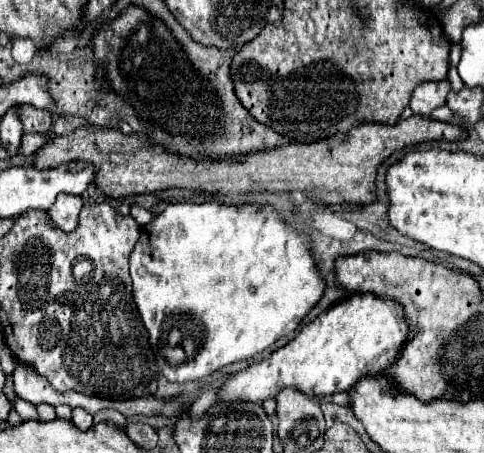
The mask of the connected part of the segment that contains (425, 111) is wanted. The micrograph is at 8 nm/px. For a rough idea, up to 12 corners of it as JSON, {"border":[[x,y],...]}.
{"border":[[428,81],[412,91],[410,109],[430,117],[446,103],[450,81]]}

